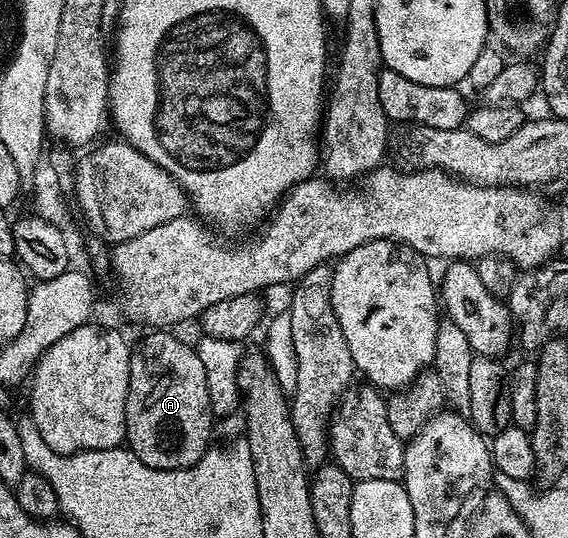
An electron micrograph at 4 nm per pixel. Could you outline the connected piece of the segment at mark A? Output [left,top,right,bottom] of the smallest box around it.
[126,332,211,470]

